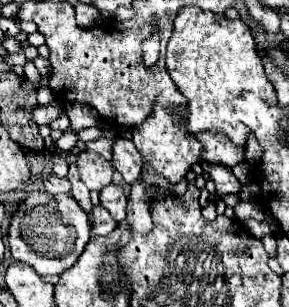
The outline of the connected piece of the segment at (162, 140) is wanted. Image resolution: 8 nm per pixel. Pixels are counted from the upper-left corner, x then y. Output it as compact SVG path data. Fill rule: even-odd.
M154 109L154 113L142 125L133 129L132 134L132 141L142 155L142 167L154 169L158 175L166 177L170 183L182 181L186 171L190 171L190 165L200 163L202 145L196 139L188 137L190 133L186 131L186 125L180 127L180 123L174 121L174 117L164 109ZM172 129L178 129L178 133Z

